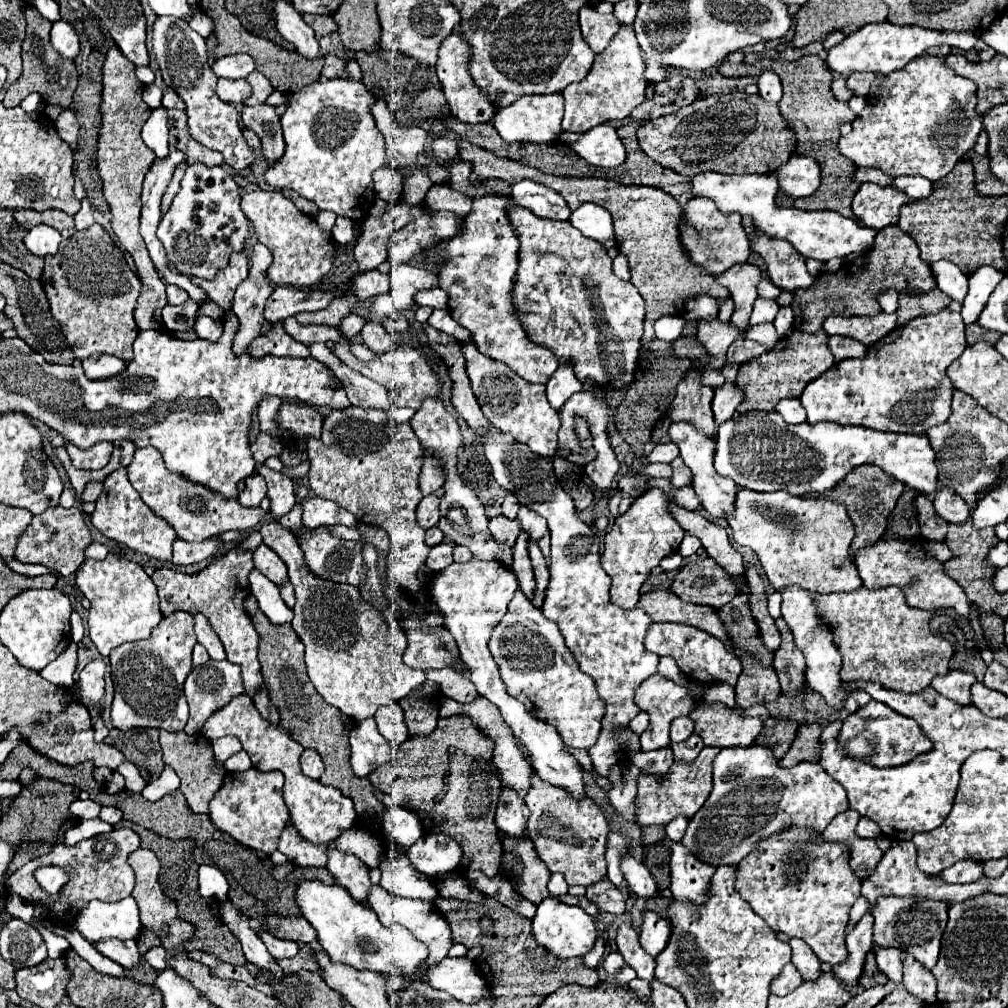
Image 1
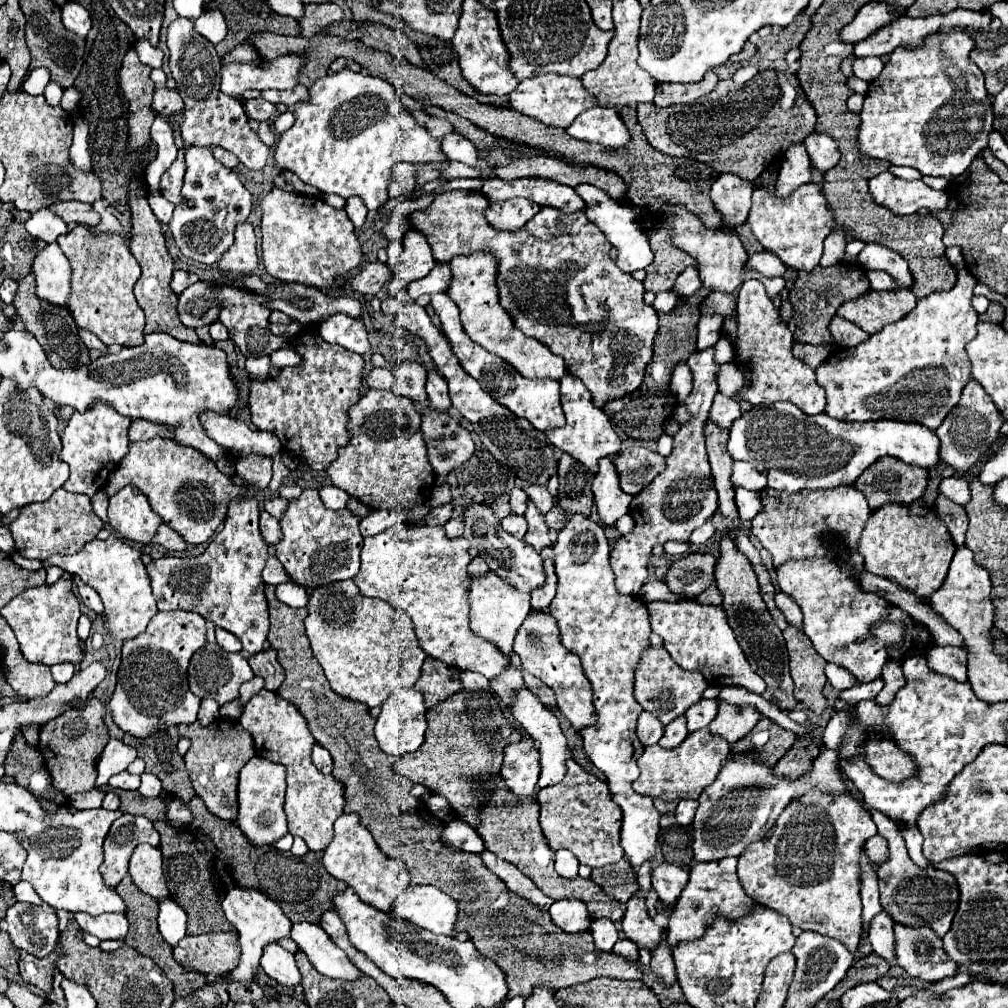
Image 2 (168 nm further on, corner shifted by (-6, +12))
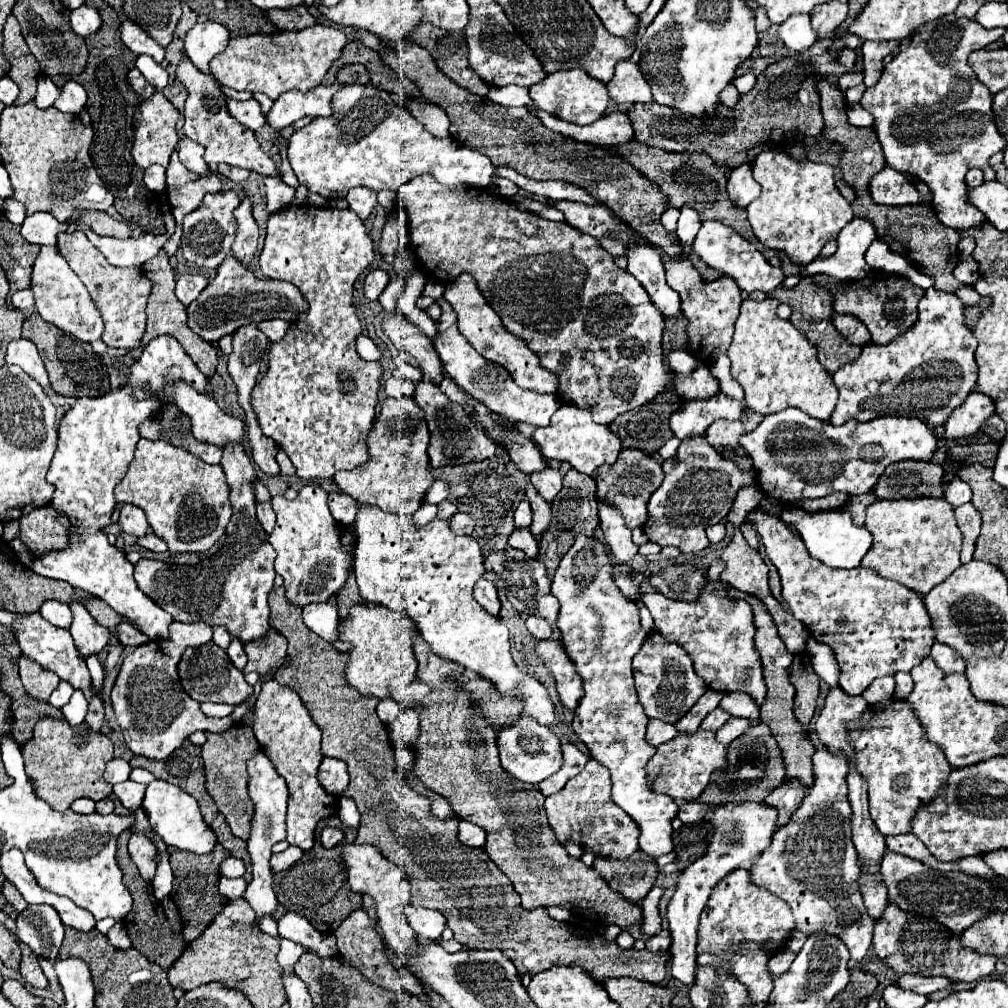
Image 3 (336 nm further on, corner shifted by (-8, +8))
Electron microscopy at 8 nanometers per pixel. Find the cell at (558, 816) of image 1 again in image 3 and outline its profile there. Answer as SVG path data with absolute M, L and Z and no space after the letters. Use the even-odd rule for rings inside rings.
M589 760L587 766L571 778L565 788L553 796L547 796L545 810L549 826L555 830L563 844L571 838L583 848L591 848L595 856L629 858L637 850L637 824L611 800L611 774L597 760Z

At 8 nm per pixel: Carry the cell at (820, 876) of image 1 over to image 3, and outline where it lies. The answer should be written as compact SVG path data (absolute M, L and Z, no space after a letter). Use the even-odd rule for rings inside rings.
M825 744L815 748L813 786L807 790L803 804L791 816L789 824L773 836L771 846L759 856L749 872L757 886L771 890L791 906L797 930L805 934L835 934L849 948L851 960L861 960L871 946L875 920L867 914L857 888L861 868L851 842L847 772L849 762L843 754L833 754Z

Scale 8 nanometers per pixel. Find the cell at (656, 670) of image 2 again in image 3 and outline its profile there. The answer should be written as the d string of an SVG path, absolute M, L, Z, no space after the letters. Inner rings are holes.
M657 630L649 632L645 644L633 658L633 676L645 714L669 724L681 720L707 690L705 682L695 674L693 662L685 650L675 642L667 642Z

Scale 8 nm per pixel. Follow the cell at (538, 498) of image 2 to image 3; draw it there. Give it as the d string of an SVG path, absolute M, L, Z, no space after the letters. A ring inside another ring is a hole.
M545 468L537 474L531 474L529 480L533 482L533 486L537 488L537 492L547 500L553 502L553 498L559 494L561 490L561 482L563 482L563 474L559 470L553 468Z

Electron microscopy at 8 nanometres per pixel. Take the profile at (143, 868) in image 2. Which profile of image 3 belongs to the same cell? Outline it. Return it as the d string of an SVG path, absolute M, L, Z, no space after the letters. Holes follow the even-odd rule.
M131 834L129 838L129 854L133 858L133 862L137 864L141 878L143 880L153 880L155 876L155 846L149 838L145 838L143 834Z

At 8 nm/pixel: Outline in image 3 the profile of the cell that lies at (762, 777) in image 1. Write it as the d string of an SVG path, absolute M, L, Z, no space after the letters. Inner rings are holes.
M745 802L745 804L725 804L717 806L715 814L711 818L711 824L715 828L713 840L707 848L707 854L693 862L683 874L677 878L677 892L673 894L669 908L667 908L667 920L671 930L671 974L681 984L691 986L695 982L695 968L697 968L697 926L699 916L709 900L709 894L713 890L715 882L721 882L725 874L737 868L749 868L751 862L755 862L763 850L771 844L773 828L777 824L777 810L765 804L757 802Z

